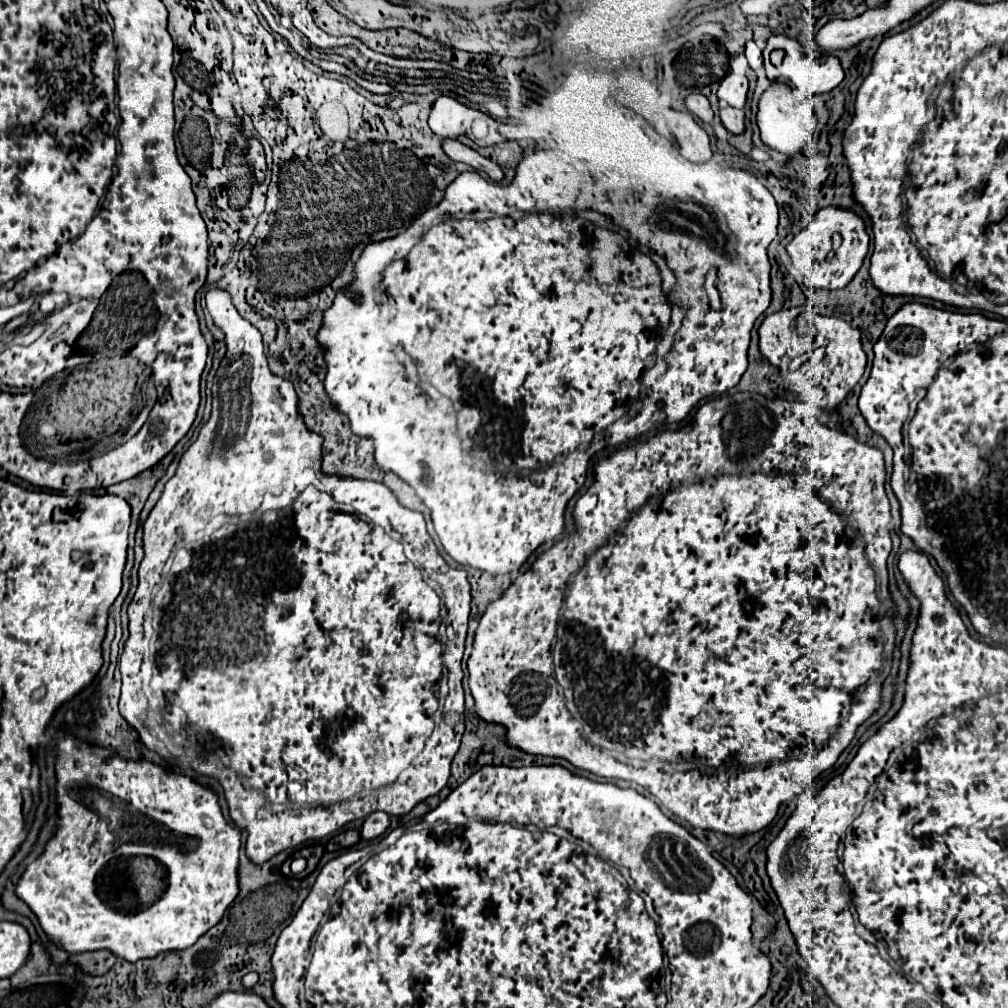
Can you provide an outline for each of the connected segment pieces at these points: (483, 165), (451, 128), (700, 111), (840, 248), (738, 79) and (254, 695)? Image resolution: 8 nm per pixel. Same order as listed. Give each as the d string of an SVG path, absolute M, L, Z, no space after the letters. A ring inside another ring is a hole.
M443 140L443 150L449 154L451 160L455 160L455 162L465 162L465 164L473 166L475 170L481 170L481 172L489 174L493 182L501 182L503 176L505 176L503 168L501 168L497 162L493 162L493 160L481 156L479 152L475 152L473 148L461 144L459 140Z
M441 96L431 108L429 126L441 138L459 138L469 134L469 118L479 118L479 114L485 112L467 108L449 96Z
M689 94L685 100L685 106L691 114L699 116L703 122L711 122L713 120L713 110L709 106L709 100L703 94Z
M829 206L815 214L811 224L803 228L787 244L787 254L795 270L803 276L803 282L811 288L845 288L863 264L869 250L869 236L865 232L863 220L855 212L845 212L841 208Z
M731 74L727 76L717 92L719 100L733 106L733 108L743 108L745 98L747 98L747 78L743 74Z
M211 286L211 288L209 288L209 290L207 290L207 292L205 292L205 302L207 302L207 310L209 310L209 312L211 312L211 316L213 316L213 320L215 320L215 324L217 324L217 326L219 326L219 328L221 328L221 330L223 330L223 332L225 332L225 340L227 340L227 354L225 354L225 358L223 358L223 360L221 360L221 364L219 364L219 370L217 370L217 376L215 376L215 382L213 382L213 412L211 412L211 418L209 418L209 422L207 422L207 424L205 424L205 426L203 426L203 428L201 428L201 432L199 432L199 438L197 438L197 442L195 442L195 444L193 444L193 446L191 446L191 448L189 448L189 450L187 450L187 452L185 452L185 456L183 456L183 458L181 458L181 464L179 464L179 468L177 468L177 472L175 472L175 476L173 476L173 478L171 478L171 480L169 480L169 482L167 482L167 484L165 484L165 490L163 490L163 494L161 494L161 498L159 498L159 502L157 502L157 504L155 504L155 508L153 508L153 510L151 510L151 514L149 514L149 518L147 518L147 520L145 520L145 526L143 526L143 542L145 542L145 558L143 558L143 562L141 562L141 568L139 568L139 588L137 588L137 592L135 592L135 598L133 598L133 602L131 602L131 604L129 604L129 606L128 606L128 610L127 610L127 613L128 613L128 618L129 618L129 625L128 625L128 627L129 627L129 637L128 637L128 639L127 639L127 640L126 640L126 642L125 642L125 644L124 644L124 649L123 649L123 653L122 653L122 655L121 655L121 657L120 657L120 662L119 662L119 669L120 669L120 672L121 672L121 680L122 680L122 686L121 686L121 688L123 688L123 690L125 690L125 684L123 684L123 678L125 678L125 676L127 676L127 678L129 678L129 676L131 676L131 688L127 688L127 692L135 692L135 694L137 694L137 690L133 690L133 688L137 688L137 682L141 682L141 688L143 688L143 692L145 692L145 696L146 696L146 695L147 695L147 694L149 694L149 693L150 693L150 690L151 690L151 688L153 688L153 692L155 692L155 696L157 696L157 700L159 700L159 702L161 702L161 704L163 704L163 706L165 706L165 708L167 708L167 712L165 712L165 714L161 714L161 712L159 712L159 710L151 710L151 708L149 708L149 706L147 706L147 708L145 708L145 704L143 704L143 706L141 706L141 698L133 698L133 704L129 704L129 710L127 710L127 712L125 712L125 710L123 710L123 717L124 717L124 718L125 718L125 720L127 720L127 722L128 722L128 723L129 723L129 724L130 724L130 725L131 725L131 726L132 726L132 727L133 727L133 728L134 728L134 729L135 729L135 730L136 730L136 731L137 731L137 733L138 733L138 734L139 734L139 736L141 736L141 742L143 742L143 744L145 744L145 746L147 746L147 748L149 748L149 750L155 750L155 752L159 752L159 754L161 754L161 756L163 756L163 754L169 754L169 748L171 748L171 746L173 746L173 732L171 732L171 728L173 728L173 730L175 730L175 734L179 734L179 736L181 736L181 738L179 738L179 740L183 740L183 752L179 752L179 756L177 756L177 766L181 766L181 768L193 768L193 770L197 770L197 772L203 772L203 774L205 774L205 776L215 776L215 778L217 778L217 780L219 780L219 782L221 782L221 786L223 786L223 790L225 790L225 798L227 798L227 802L229 802L229 814L231 814L231 818L233 818L233 822L235 822L235 824L237 824L237 826L239 826L239 828L241 828L241 830L247 830L247 832L249 832L249 838L247 838L247 856L249 856L249 858L251 858L251 860L253 860L253 862L255 862L255 864L261 864L261 862L267 862L267 860L269 860L269 858L273 858L273 856L275 856L275 854L279 854L279 852L283 852L283 850L287 850L287 848L293 848L293 846L299 846L299 844L303 844L303 842L307 842L307 840L319 840L319 838L323 838L323 836L327 836L327 834L331 834L331 832L337 832L337 830L339 830L339 828L343 828L343 826L345 826L345 824L349 824L349 822L353 822L353 820L359 820L359 818L367 818L367 816L369 816L369 814L371 814L371 812L377 812L377 810L383 810L383 812L387 812L387 814L391 814L391 816L403 816L403 814L409 814L409 812L411 812L411 810L413 810L413 808L415 808L415 806L417 806L417 804L419 804L419 802L423 802L423 800L425 800L425 798L429 798L429 796L435 796L435 794L439 794L439 790L441 790L441 788L445 788L445 784L447 784L447 780L449 780L449 774L451 774L451 760L453 760L453 756L455 756L455 754L457 754L457 750L459 750L459 744L461 744L461 736L463 736L463 730L465 730L465 714L463 714L463 712L465 712L465 708L463 708L463 686L461 686L461 678L463 678L463 670L461 670L461 658L463 658L463 648L465 648L465 634L467 634L467 620L469 620L469 617L470 617L470 613L471 613L471 587L470 587L470 583L469 583L469 582L467 582L467 572L465 572L465 570L463 570L463 568L457 568L457 567L469 567L469 568L473 568L473 566L463 566L463 564L459 564L459 562L455 562L455 560L453 560L453 558L451 558L451 556L449 556L449 554L447 554L447 552L445 552L445 548L443 548L443 550L442 550L442 551L443 551L443 552L440 552L440 550L439 550L439 548L438 548L438 547L437 547L437 545L436 545L436 543L435 543L435 539L434 539L434 538L433 538L433 537L432 537L432 536L431 536L431 535L432 535L432 533L435 533L435 534L436 534L436 535L437 535L437 532L435 532L435 524L433 524L433 518L431 518L431 510L429 510L429 508L427 508L427 506L425 506L425 504L423 504L423 510L411 510L411 508L403 508L403 506L401 506L401 504L399 504L399 500L397 500L397 498L395 498L395 494L393 494L393 490L389 490L389 488L387 488L387 486L383 486L383 484L379 484L379 482L371 482L371 480L353 480L353 478L339 478L339 476L325 476L325 474L321 474L321 442L323 442L323 438L321 438L321 436L317 436L317 434L315 434L315 432L311 432L311 430L307 430L307 428L305 428L305 424L303 424L303 418L301 418L301 416L299 416L299 412L297 412L297 394L295 394L295 388L293 388L293 384L291 384L291 382L289 382L289 380L285 380L285 378L279 378L279 376L273 376L273 374L271 374L271 372L269 372L269 366L267 366L267 358L265 358L265 354L263 354L263 340L261 340L261 332L259 332L259 330L257 330L257 328L255 328L255 326L253 326L253 324L251 324L251 322L247 322L247 320L245 320L245 318L243 318L243 316L241 316L241 314L239 314L239 312L237 312L237 308L235 308L235 306L233 306L233 298L231 298L231 294L229 294L229 292L227 292L227 290L223 290L223 288L217 288L217 286ZM239 384L247 384L247 388L245 388L245 390L247 390L247 392L245 392L245 396L243 396L243 394L239 394ZM307 468L311 468L311 470L313 470L313 472L315 472L315 476L317 476L317 480L319 480L319 482L321 482L321 488L319 488L319 490L321 490L321 492L319 492L319 490L317 490L317 488L315 488L315 486L309 486L309 488L307 488L307 490L305 490L305 492L303 492L303 490L297 490L297 478L299 478L299 476L301 476L301 472L303 472L303 470L307 470ZM243 574L245 574L245 576L247 576L247 580L245 580L245 582L247 582L247 594L241 594L241 586L243 586ZM151 608L153 608L153 614L155 614L155 616L153 616L153 630L155 630L155 632L153 632L153 636L151 636L151 640L149 640L149 648L151 648L151 656L153 656L153 662L155 662L155 665L151 665L151 666L150 666L150 664L149 664L149 663L145 663L145 662L143 662L143 658L144 658L144 655L143 655L143 653L142 653L142 652L143 652L143 651L142 651L142 649L141 649L141 645L142 645L142 644L141 644L141 643L140 643L140 642L141 642L141 641L142 641L142 640L143 640L143 637L144 637L144 627L143 627L143 623L144 623L144 620L145 620L145 619L146 619L146 618L147 618L147 614L148 614L148 611L147 611L147 610L149 610L149 609L150 609L150 610L151 610ZM442 669L447 669L447 670L448 670L448 687L449 687L449 692L448 692L448 695L447 695L447 697L446 697L446 700L445 700L445 702L444 702L444 704L443 704L443 708L441 708L441 718L443 718L443 722L439 722L439 730L443 730L443 731L435 731L435 732L438 732L438 733L443 733L443 738L439 738L439 744L437 744L437 746L435 746L435 750L431 750L431 754L425 754L425 764L411 764L411 762L413 762L413 760L415 760L415 758L417 758L417 756L419 756L419 752L421 752L421 750L423 750L423 748L425 748L425 742L427 742L427 740L429 740L429 736L431 736L431 734L433 734L433 728L435 728L435 722L433 722L433 714L435 714L435 712L437 712L437 708L439 708L439 698L437 698L437 692L439 692L439 678L441 678L441 676L442 676L442 675L443 675L443 672L442 672ZM241 776L245 776L245 778L247 778L247 784L249 784L249 786L251 786L251 788L245 788L245 786L243 786L243 780L241 780ZM359 792L361 792L361 800L349 800L349 798L353 798L353 796L355 796L355 794L359 794Z

